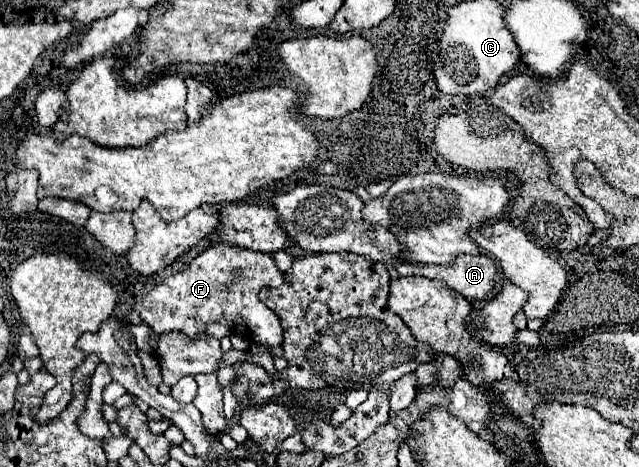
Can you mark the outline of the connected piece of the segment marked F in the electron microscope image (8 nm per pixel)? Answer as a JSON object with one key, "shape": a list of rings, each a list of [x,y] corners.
{"shape":[[[212,245],[192,259],[184,271],[154,285],[152,291],[130,309],[126,321],[134,325],[146,323],[156,333],[182,331],[192,337],[204,333],[206,325],[216,321],[226,325],[230,331],[244,335],[252,343],[280,347],[282,325],[276,313],[264,305],[258,296],[262,287],[274,285],[282,285],[282,271],[276,267],[272,255],[242,247]]]}

